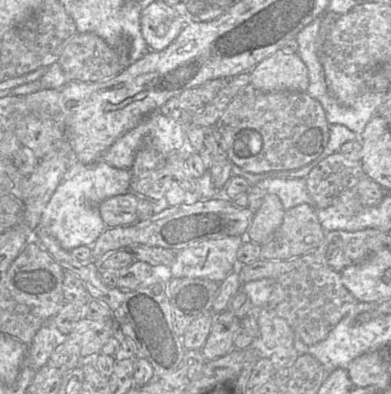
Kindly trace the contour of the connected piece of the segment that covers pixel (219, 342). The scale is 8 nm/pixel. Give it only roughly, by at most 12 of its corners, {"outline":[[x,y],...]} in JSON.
{"outline":[[231,311],[215,314],[201,349],[221,358],[235,349],[240,319]]}

